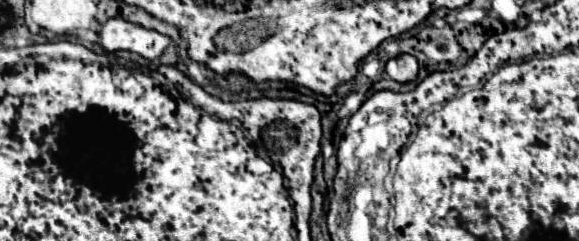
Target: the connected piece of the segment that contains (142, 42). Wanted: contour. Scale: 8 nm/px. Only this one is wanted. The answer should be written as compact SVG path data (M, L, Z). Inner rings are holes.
M119 17L109 19L99 31L99 45L107 53L133 51L149 61L157 59L167 49L169 43L171 43L169 37L165 37L157 31L149 31L139 25L127 23Z

